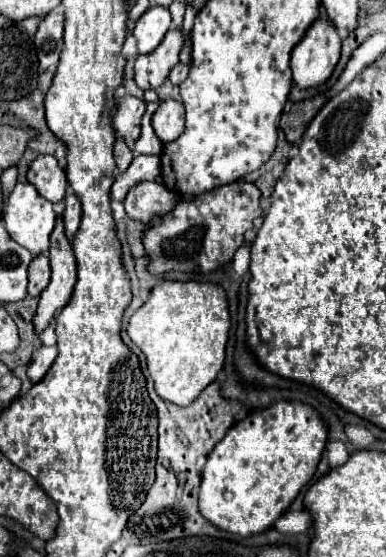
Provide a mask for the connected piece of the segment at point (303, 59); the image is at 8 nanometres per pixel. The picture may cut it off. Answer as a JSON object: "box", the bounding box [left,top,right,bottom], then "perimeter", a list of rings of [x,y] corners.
{"box":[291,17,341,89],"perimeter":[[[321,17],[309,27],[303,41],[291,53],[293,83],[309,89],[325,83],[341,57],[341,37],[333,25]]]}

